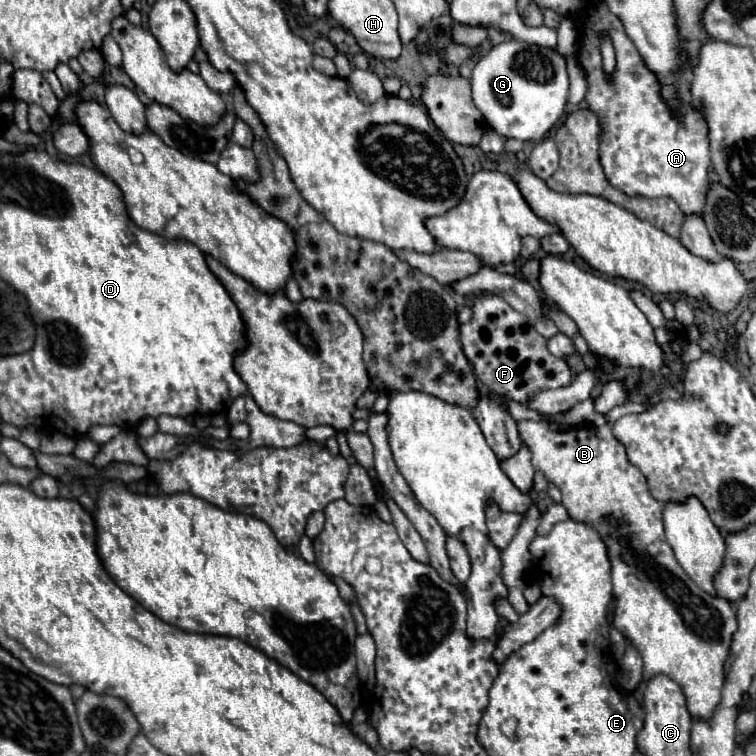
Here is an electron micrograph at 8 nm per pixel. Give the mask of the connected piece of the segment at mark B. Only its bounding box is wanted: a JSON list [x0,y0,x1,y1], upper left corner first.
[517,420,737,722]

